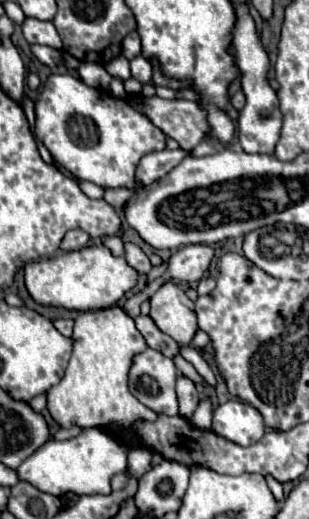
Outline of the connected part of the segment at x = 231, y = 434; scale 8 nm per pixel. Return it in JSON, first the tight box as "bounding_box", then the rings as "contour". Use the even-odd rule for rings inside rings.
{"bounding_box":[213,401,263,445],"contour":[[[227,401],[215,409],[213,431],[237,445],[253,445],[263,433],[263,417],[255,407],[243,401]]]}

